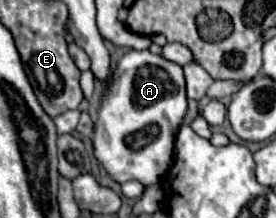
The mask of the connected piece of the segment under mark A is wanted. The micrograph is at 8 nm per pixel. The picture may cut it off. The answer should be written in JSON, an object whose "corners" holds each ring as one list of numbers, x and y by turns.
{"corners":[[151,51,125,53,111,75,107,93,103,95,103,101,99,107,97,131,93,137,95,157,99,159,99,163,103,163,103,167,109,171,109,175,117,183,125,183,133,179,145,187,163,183,163,179,169,175,175,163,175,147,173,147,175,131,179,131,185,111,187,111,185,79,183,79,183,69,177,63,171,63,163,59,161,55,153,55]]}

